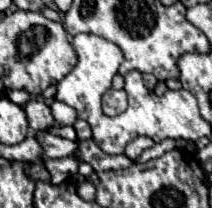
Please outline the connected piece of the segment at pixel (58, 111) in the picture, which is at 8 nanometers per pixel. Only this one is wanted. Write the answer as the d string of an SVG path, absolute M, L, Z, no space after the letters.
M55 100L51 104L51 110L53 110L53 118L55 118L55 126L73 126L75 120L77 120L77 114L71 106Z

